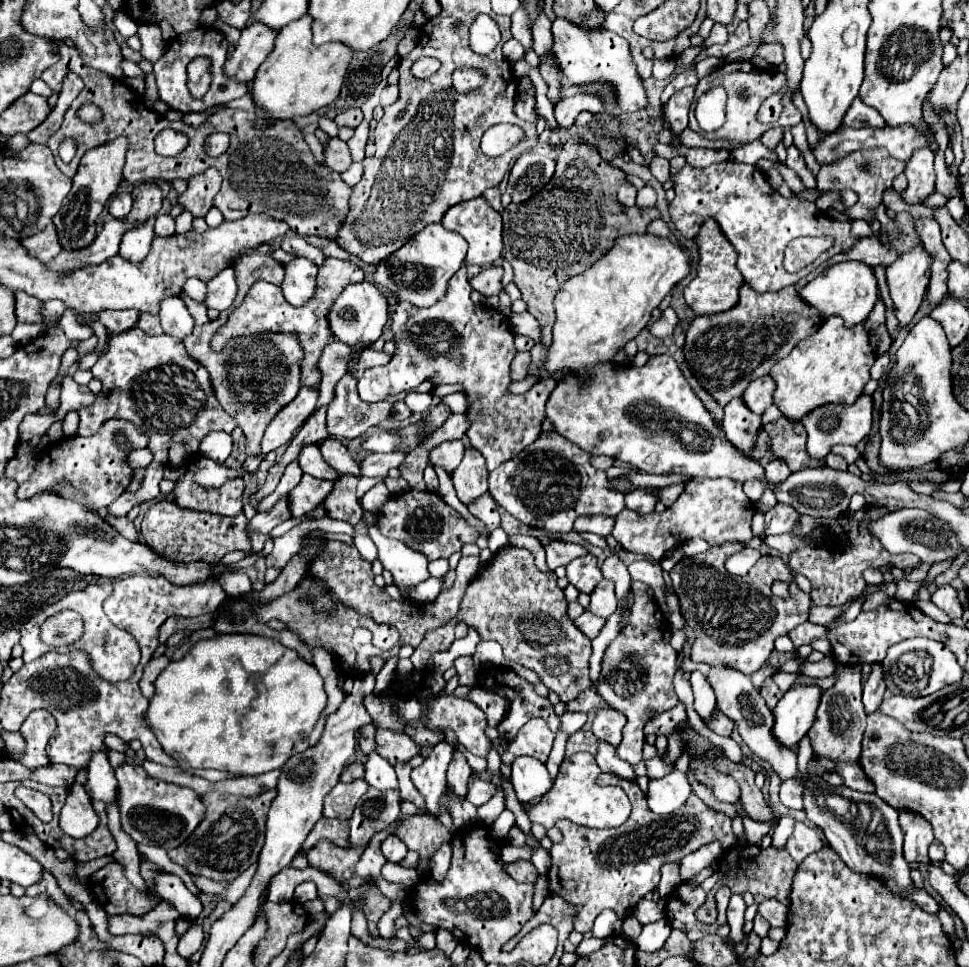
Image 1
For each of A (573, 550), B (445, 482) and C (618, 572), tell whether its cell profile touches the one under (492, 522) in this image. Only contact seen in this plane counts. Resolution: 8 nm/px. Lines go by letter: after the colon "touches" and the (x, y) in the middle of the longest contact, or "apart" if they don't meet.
A: apart
B: touches (478, 519)
C: apart

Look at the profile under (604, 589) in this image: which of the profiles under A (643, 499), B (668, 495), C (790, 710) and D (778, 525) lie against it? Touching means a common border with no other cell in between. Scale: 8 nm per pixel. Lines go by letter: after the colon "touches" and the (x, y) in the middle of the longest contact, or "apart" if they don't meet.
A: apart
B: apart
C: apart
D: apart

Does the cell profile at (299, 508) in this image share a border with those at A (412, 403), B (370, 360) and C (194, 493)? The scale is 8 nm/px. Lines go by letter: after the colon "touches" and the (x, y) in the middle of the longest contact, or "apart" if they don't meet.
A: apart
B: apart
C: apart

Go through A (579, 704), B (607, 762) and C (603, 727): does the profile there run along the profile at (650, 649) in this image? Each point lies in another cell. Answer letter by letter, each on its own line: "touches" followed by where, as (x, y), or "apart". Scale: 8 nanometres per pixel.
A: touches (600, 695)
B: touches (620, 757)
C: touches (624, 724)

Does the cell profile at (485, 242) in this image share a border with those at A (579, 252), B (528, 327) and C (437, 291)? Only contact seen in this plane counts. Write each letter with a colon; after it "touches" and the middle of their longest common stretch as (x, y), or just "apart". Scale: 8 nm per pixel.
A: touches (502, 235)
B: apart
C: touches (460, 235)

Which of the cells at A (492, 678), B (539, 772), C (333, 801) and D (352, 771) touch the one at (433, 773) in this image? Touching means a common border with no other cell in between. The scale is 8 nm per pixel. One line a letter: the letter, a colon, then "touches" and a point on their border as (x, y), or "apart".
A: apart
B: apart
C: apart
D: apart

